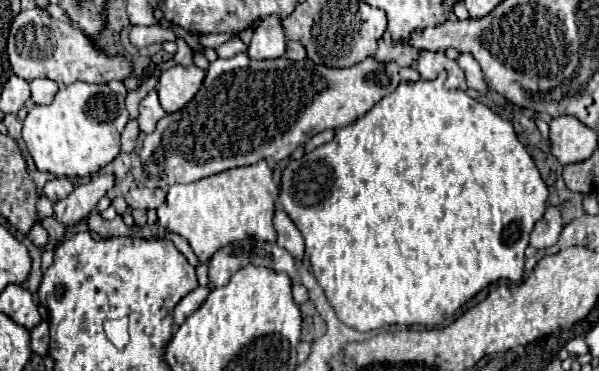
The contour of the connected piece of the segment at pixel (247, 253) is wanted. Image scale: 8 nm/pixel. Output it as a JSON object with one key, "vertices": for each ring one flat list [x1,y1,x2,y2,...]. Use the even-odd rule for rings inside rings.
{"vertices":[[241,240,221,248,209,260,209,280,211,288,227,284,227,280,243,266,267,266,273,272,285,272,293,282,299,278,295,258,275,242,259,240]]}

